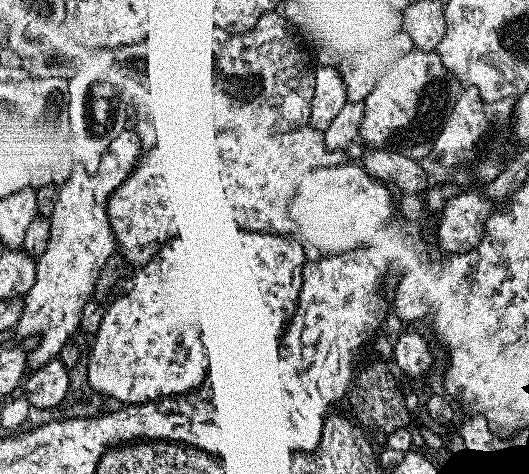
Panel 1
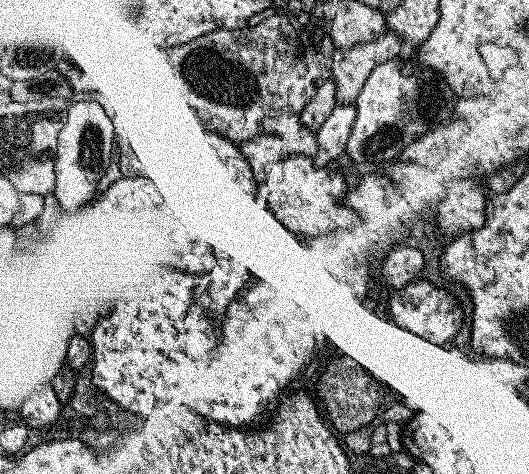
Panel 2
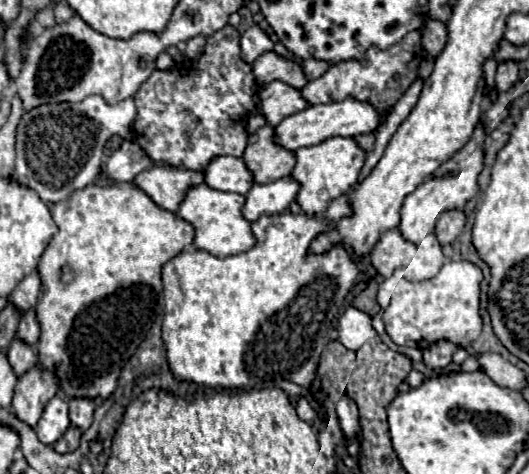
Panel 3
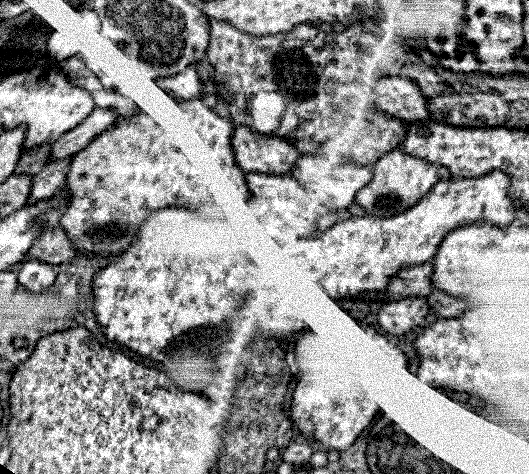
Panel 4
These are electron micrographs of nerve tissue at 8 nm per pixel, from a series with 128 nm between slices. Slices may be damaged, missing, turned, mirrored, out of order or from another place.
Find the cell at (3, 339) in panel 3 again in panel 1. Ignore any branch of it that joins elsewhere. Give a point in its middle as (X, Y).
(47, 198)

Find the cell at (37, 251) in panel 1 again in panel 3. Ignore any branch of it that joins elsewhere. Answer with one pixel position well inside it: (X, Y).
(21, 357)

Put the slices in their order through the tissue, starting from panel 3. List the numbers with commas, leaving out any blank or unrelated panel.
3, 4, 2, 1

